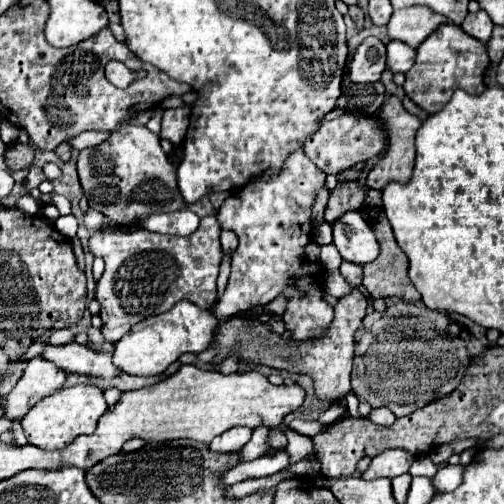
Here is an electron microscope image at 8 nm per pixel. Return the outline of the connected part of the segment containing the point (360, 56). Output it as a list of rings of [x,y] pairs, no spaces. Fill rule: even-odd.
[[[370,36],[356,48],[348,76],[352,82],[368,84],[378,82],[384,70],[386,70],[386,44]]]

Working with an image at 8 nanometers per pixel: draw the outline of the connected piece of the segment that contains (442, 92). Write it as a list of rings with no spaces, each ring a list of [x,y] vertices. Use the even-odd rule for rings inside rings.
[[[452,22],[442,24],[418,46],[416,52],[416,64],[406,72],[404,90],[410,100],[428,114],[440,112],[456,90],[464,90],[470,94],[480,94],[486,90],[484,72],[490,64],[486,46],[480,40],[468,36],[460,26],[454,26]]]

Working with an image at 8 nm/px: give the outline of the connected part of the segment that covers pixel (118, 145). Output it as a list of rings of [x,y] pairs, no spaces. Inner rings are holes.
[[[120,126],[120,130],[114,132],[100,146],[82,150],[78,156],[78,174],[80,174],[80,184],[84,188],[90,208],[108,216],[118,226],[124,226],[130,220],[148,218],[152,214],[176,212],[176,210],[186,208],[186,202],[182,200],[182,194],[178,192],[176,170],[170,164],[168,156],[162,152],[160,138],[154,132],[150,132],[146,126]]]

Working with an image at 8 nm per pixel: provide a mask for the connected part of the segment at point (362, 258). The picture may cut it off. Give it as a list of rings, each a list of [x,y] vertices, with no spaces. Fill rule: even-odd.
[[[346,212],[338,222],[334,222],[332,228],[334,246],[338,248],[344,260],[364,266],[378,258],[378,240],[360,212]]]

